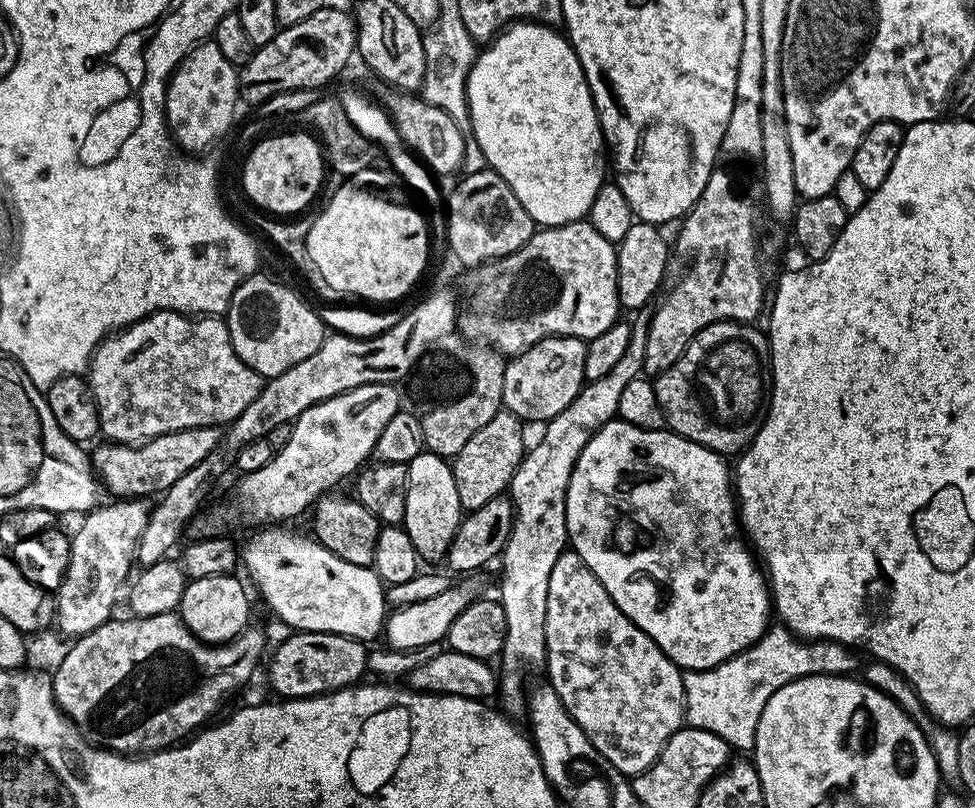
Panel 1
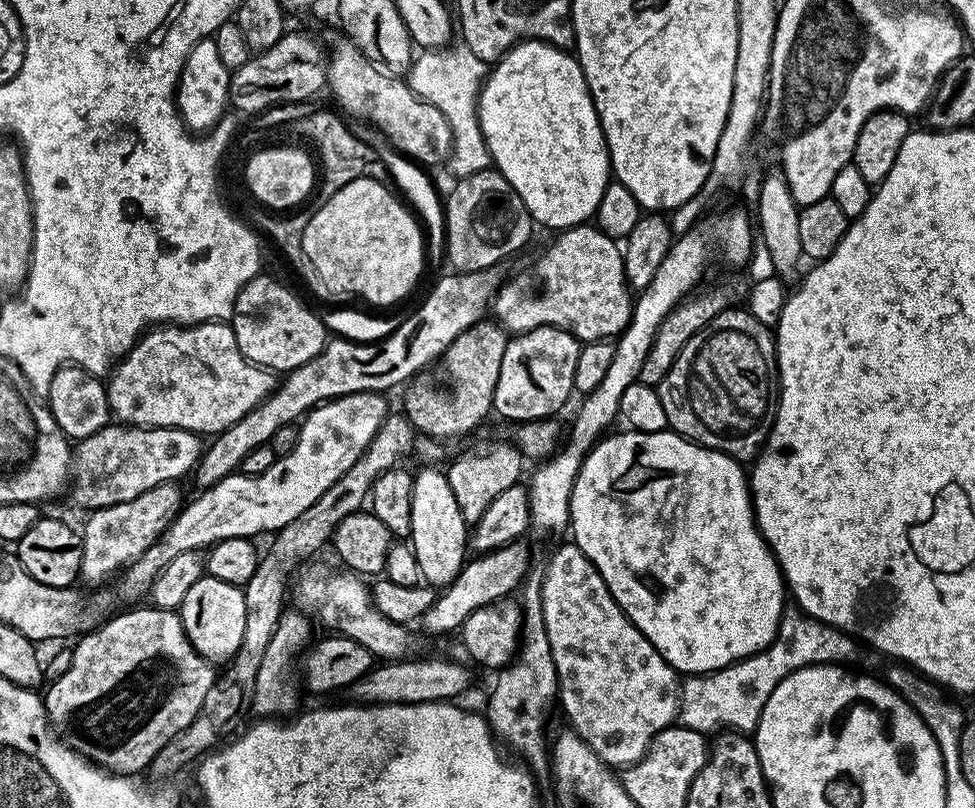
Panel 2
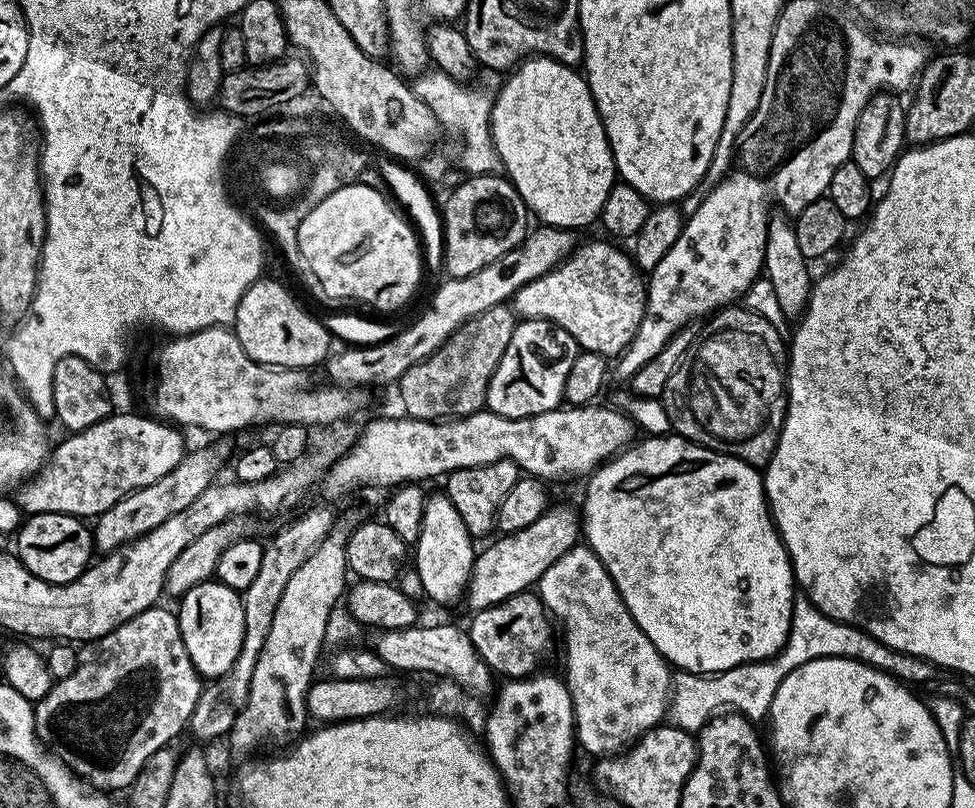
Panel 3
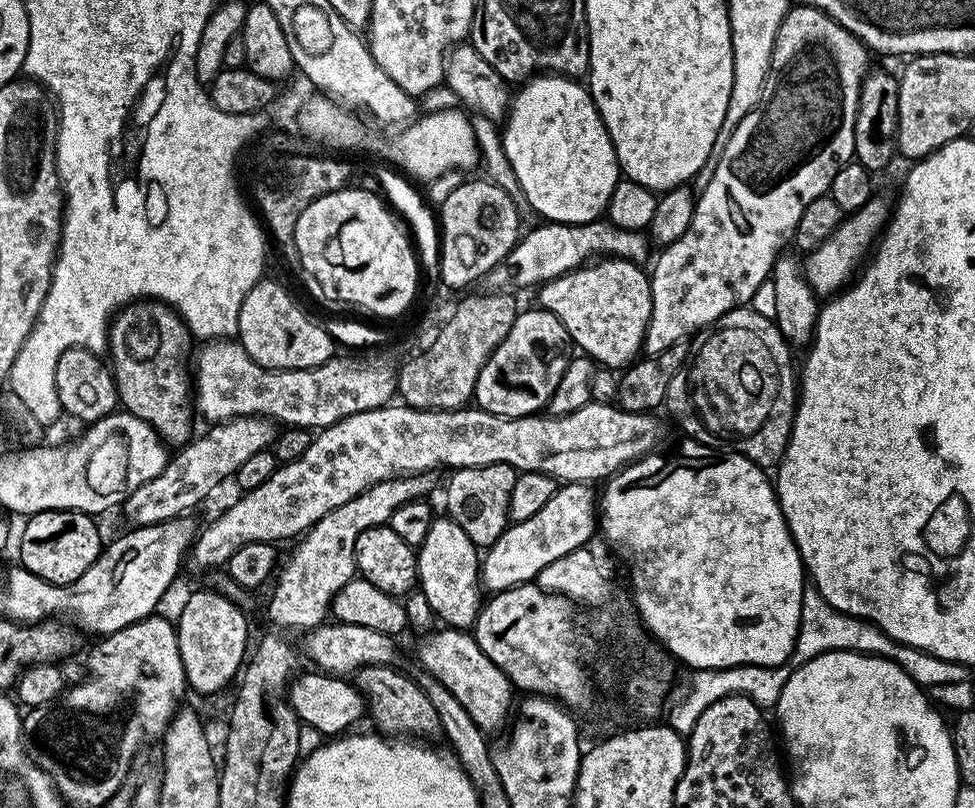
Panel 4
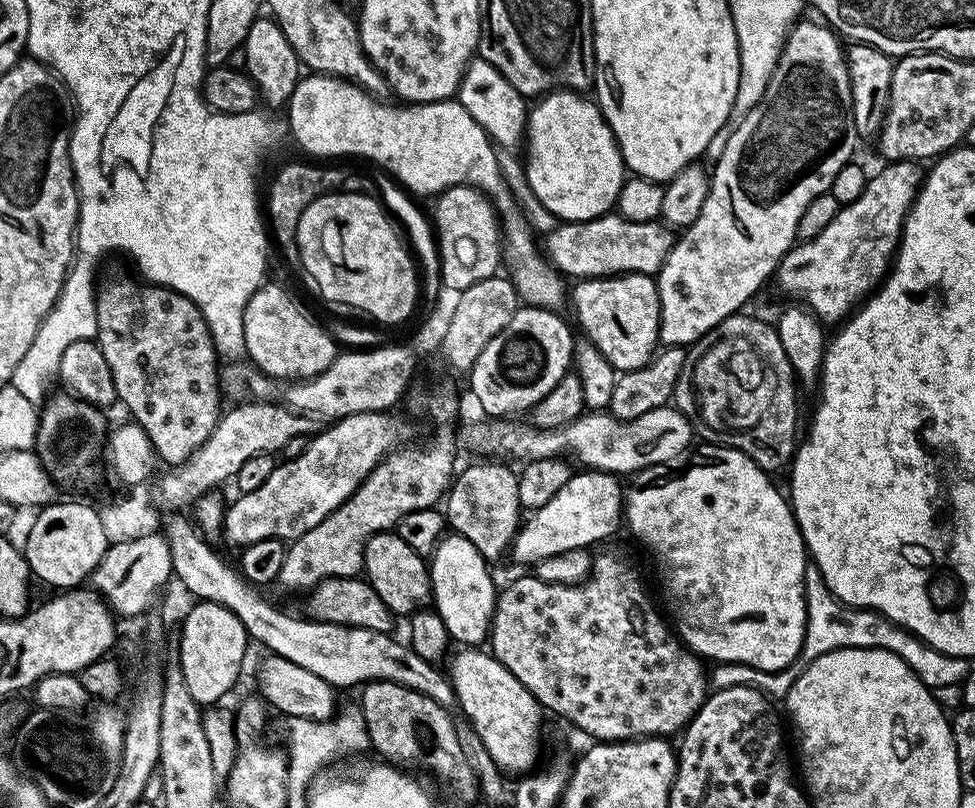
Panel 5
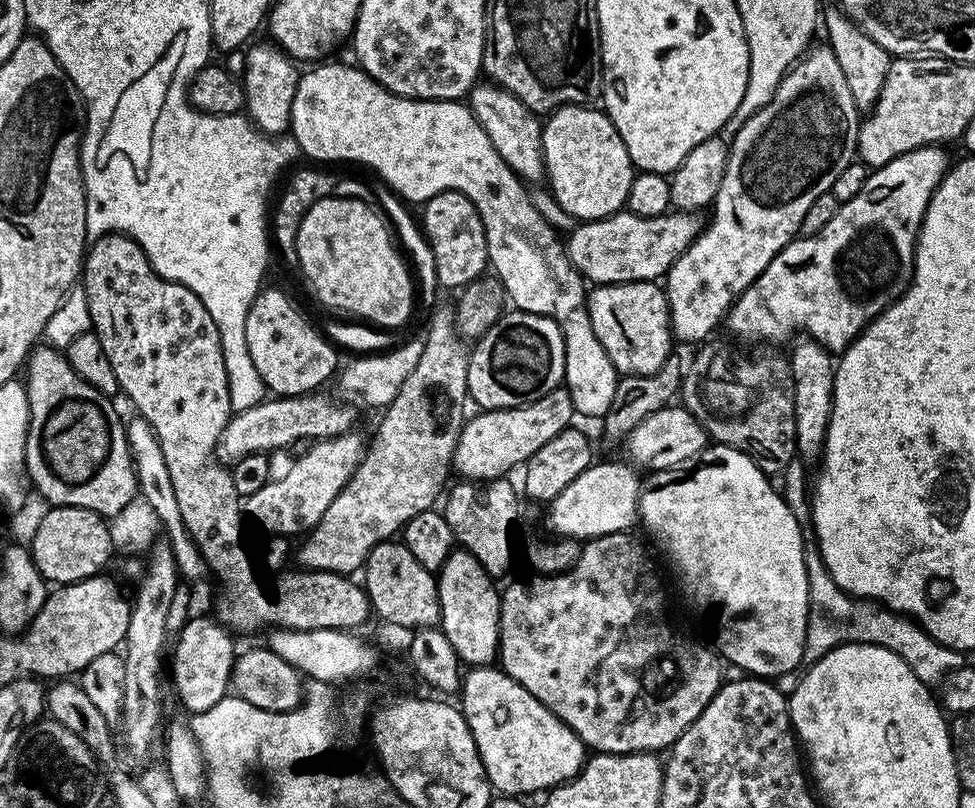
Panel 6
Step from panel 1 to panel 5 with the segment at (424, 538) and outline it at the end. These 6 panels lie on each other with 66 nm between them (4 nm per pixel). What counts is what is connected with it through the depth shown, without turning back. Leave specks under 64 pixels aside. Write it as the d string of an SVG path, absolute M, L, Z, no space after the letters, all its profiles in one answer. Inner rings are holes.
M446 534L430 557L432 598L435 612L442 618L449 637L460 646L480 646L489 639L492 615L496 609L498 584L492 581L489 561L471 542L455 534Z

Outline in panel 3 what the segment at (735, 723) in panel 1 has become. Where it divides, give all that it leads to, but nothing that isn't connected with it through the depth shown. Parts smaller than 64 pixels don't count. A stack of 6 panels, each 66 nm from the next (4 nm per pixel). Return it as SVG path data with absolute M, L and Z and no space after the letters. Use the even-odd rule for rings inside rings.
M800 594L792 607L792 625L786 642L775 656L766 660L753 660L750 664L739 664L730 670L715 674L677 671L672 677L672 699L668 702L667 719L672 727L693 734L699 733L713 716L725 710L739 712L741 716L753 722L763 721L786 674L798 670L798 666L806 662L831 656L860 660L863 664L869 664L872 668L895 676L901 684L909 686L924 684L938 672L936 665L928 660L911 656L902 650L888 648L882 642L878 642L878 638L855 628L853 624L839 624L837 620L831 620L826 614L822 614L822 610L815 608L807 596Z

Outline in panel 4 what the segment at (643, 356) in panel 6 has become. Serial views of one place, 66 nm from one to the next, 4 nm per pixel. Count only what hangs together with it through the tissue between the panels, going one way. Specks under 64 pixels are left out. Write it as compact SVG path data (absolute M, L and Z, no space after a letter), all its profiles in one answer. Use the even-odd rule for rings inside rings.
M600 258L539 285L539 292L539 307L557 316L562 326L566 326L569 341L575 347L577 344L580 347L577 349L583 355L591 356L597 365L608 370L623 370L641 355L652 309L652 281L641 265L632 264L628 260Z

